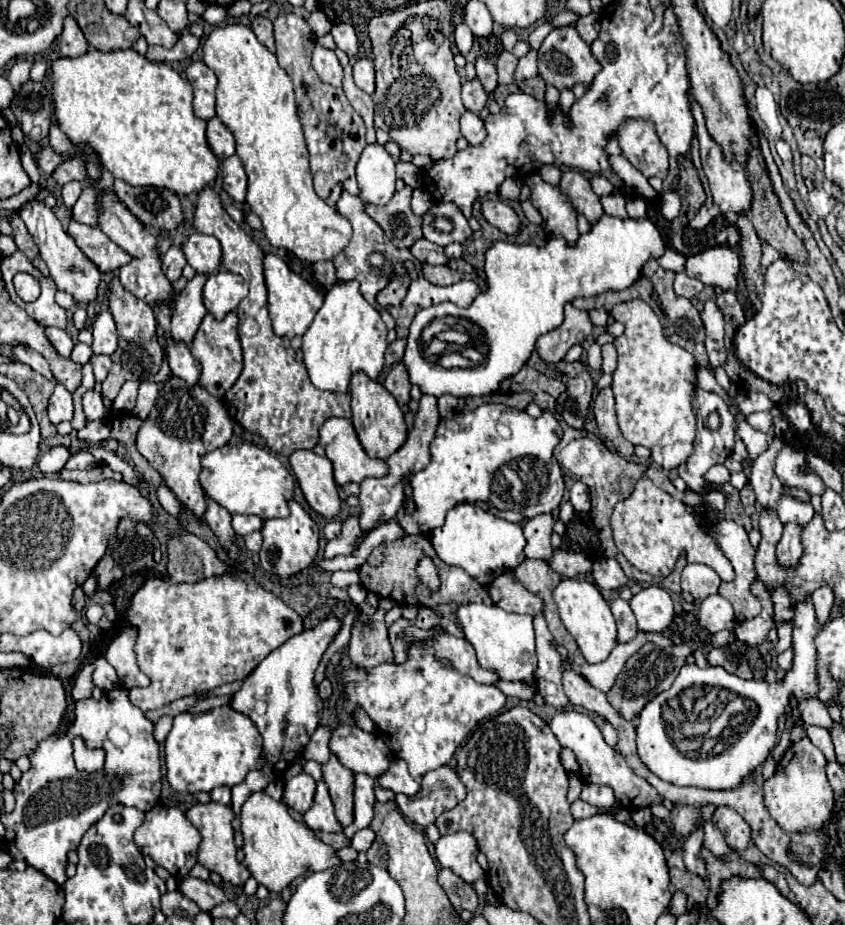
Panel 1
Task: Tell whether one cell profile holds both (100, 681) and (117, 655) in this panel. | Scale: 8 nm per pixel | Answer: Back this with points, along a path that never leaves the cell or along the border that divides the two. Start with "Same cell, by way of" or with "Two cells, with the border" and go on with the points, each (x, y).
Two cells, with the border (104, 657), (108, 660), (108, 663), (110, 663), (110, 665), (112, 665), (112, 667), (114, 667), (114, 669), (117, 671), (121, 686)

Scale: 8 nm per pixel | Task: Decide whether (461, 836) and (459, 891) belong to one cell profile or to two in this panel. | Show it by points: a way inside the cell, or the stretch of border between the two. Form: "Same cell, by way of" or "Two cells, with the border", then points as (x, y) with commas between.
Two cells, with the border (439, 868), (451, 869), (454, 873), (456, 873), (456, 875), (459, 875), (466, 883), (473, 884)

